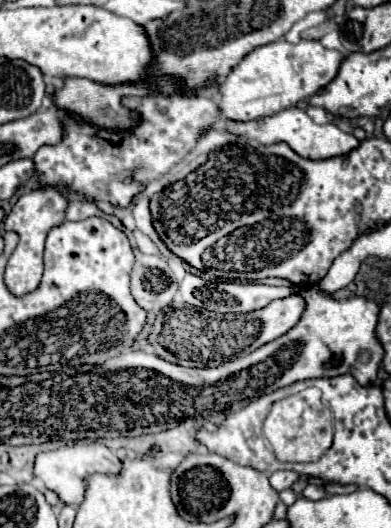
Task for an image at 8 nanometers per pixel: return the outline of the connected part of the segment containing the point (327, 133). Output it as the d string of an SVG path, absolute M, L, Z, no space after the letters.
M286 108L274 116L266 116L266 118L254 120L254 122L228 122L228 130L237 135L238 142L241 137L255 139L262 144L286 142L294 152L298 152L302 158L308 158L308 160L326 160L326 158L334 158L334 156L344 156L346 152L352 152L360 144L352 134L342 132L334 124L320 126L320 124L312 122L308 118L308 114L298 108Z

